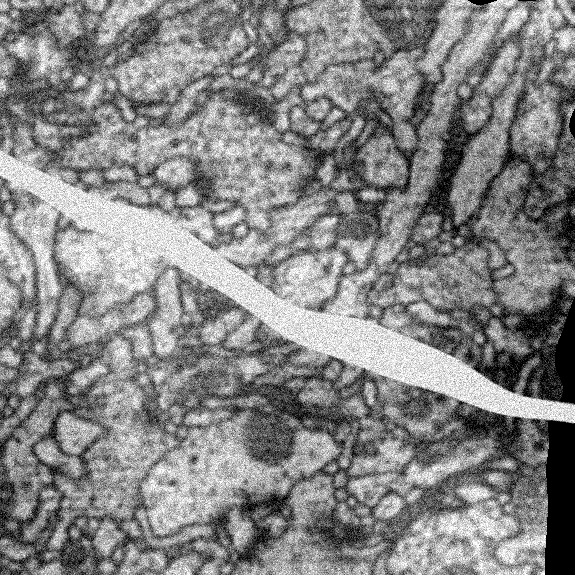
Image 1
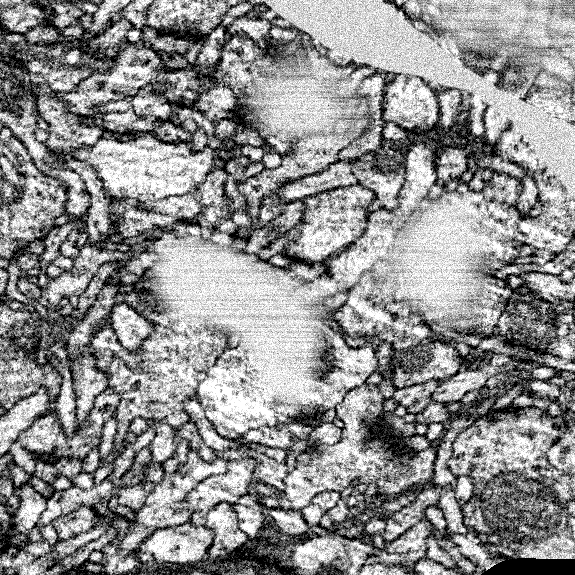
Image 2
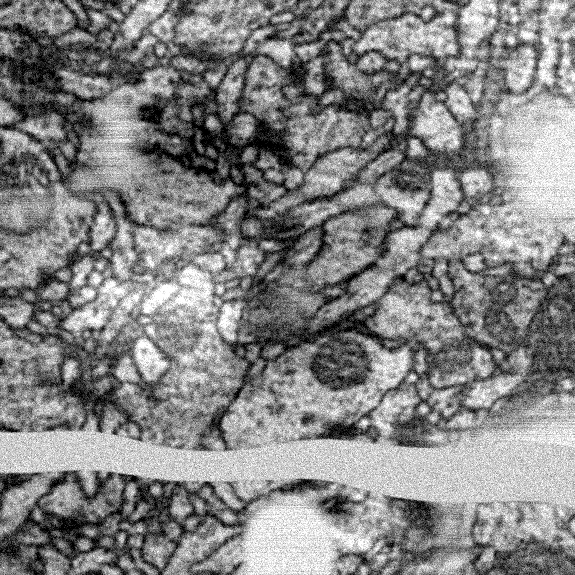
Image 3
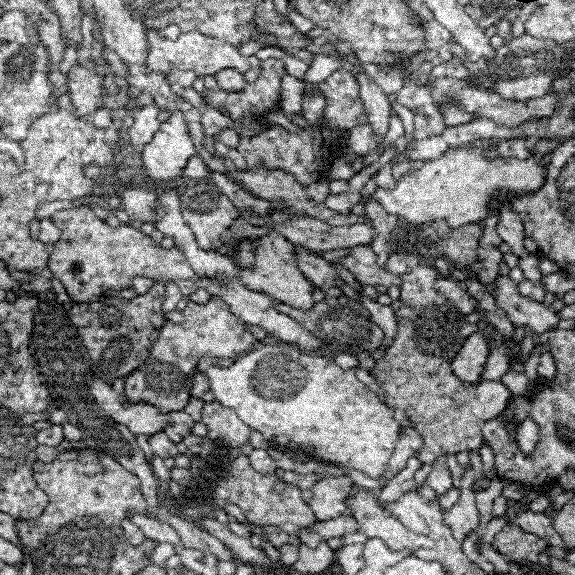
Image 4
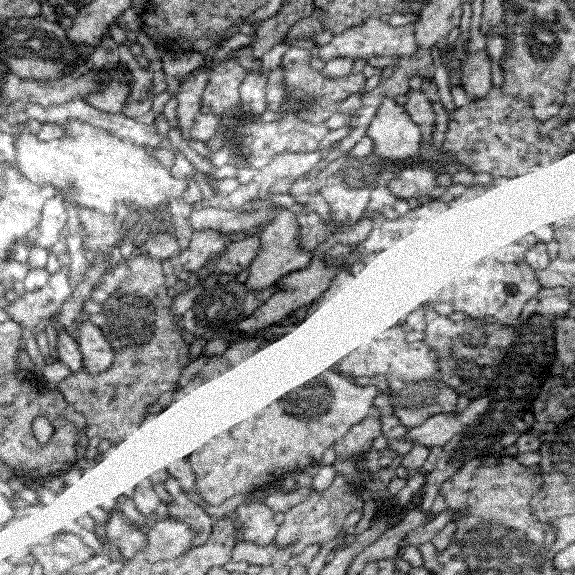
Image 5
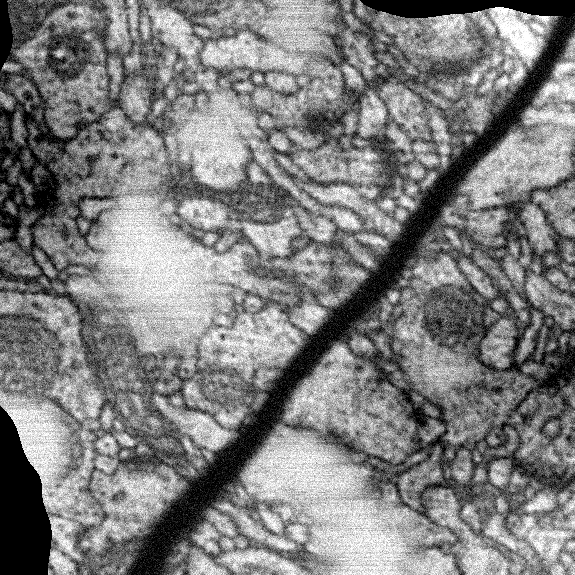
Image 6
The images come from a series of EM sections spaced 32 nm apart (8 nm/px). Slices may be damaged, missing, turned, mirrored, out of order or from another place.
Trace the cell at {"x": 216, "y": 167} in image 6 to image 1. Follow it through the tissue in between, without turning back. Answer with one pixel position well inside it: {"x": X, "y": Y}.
{"x": 379, "y": 165}

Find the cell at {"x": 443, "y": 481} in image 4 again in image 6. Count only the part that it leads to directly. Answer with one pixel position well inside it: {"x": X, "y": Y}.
{"x": 463, "y": 468}

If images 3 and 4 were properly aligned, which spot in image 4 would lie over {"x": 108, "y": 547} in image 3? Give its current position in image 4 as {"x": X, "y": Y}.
{"x": 511, "y": 510}

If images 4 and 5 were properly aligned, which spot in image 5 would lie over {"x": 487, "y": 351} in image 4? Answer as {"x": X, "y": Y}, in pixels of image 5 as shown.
{"x": 82, "y": 343}

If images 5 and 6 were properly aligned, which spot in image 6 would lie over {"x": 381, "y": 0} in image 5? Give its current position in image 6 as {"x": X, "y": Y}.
{"x": 236, "y": 13}

